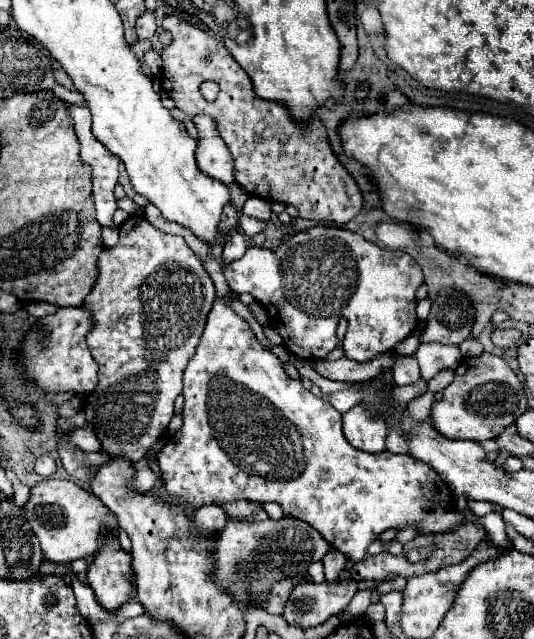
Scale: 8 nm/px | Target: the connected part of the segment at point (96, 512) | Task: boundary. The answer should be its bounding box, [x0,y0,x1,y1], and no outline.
[22,479,118,563]

